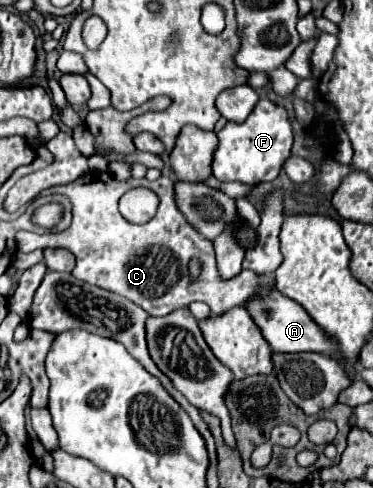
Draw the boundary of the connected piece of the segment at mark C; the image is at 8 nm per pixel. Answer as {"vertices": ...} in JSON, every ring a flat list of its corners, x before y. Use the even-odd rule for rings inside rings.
{"vertices":[[91,170,73,184,51,188,49,194,65,194,71,198,71,226,55,234,35,234,19,230,19,252,27,254,37,248,67,248,77,256,77,266,73,268,75,278,97,284,101,288,109,288,129,298,135,304,141,304,151,316,167,316,179,308,187,308,195,300,205,302,211,308,213,316,221,316,233,306,245,306,255,296,263,296,265,292,275,288,273,276,263,276,253,270,241,270,231,280,223,280,219,276,211,240,205,240,179,212,175,204,175,182,167,176,161,176,155,182,149,182,145,178,121,182,115,176,109,176,109,172],[137,186,149,188,159,196,157,214,149,220,149,224,143,226,127,222,117,210,119,198,127,190],[193,256,201,258,205,268,197,284,189,280,189,260]]}

